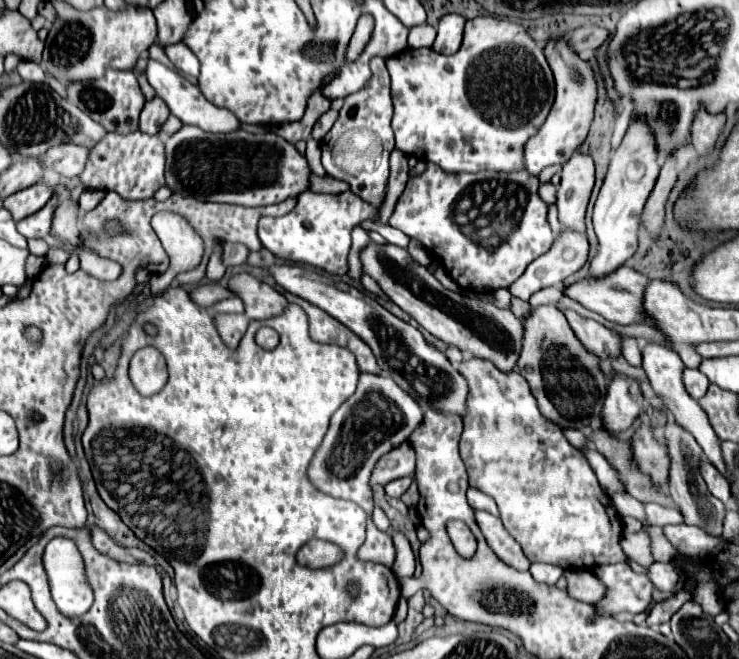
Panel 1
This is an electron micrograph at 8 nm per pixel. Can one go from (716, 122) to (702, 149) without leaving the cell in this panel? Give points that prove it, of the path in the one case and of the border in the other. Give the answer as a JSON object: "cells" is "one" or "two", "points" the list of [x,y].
{"cells":"one","points":[[713,136]]}

